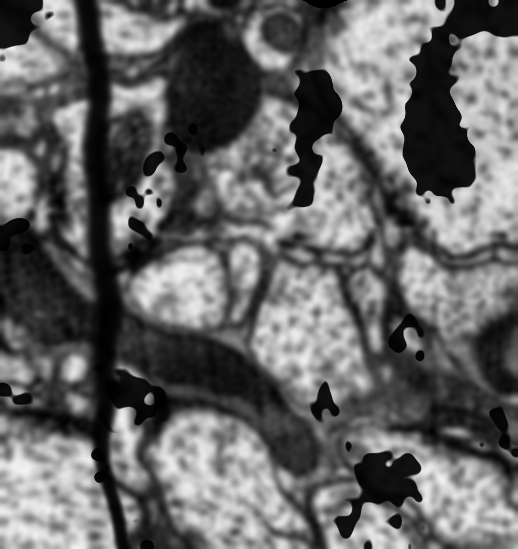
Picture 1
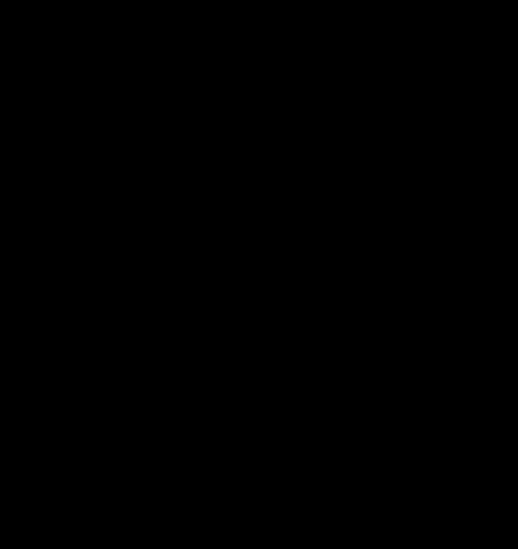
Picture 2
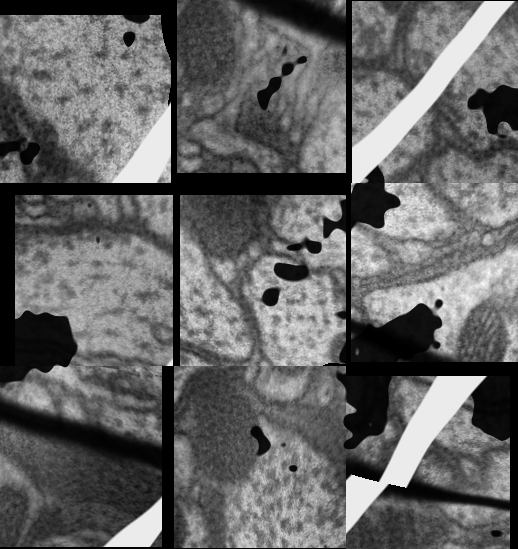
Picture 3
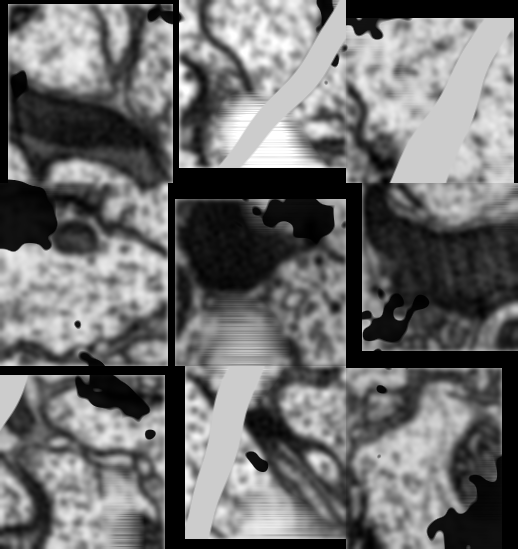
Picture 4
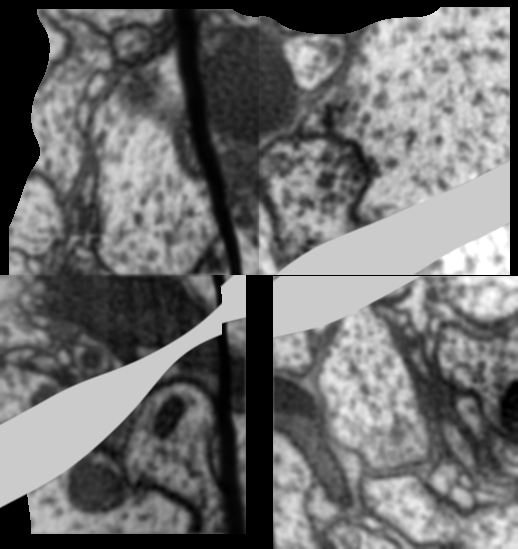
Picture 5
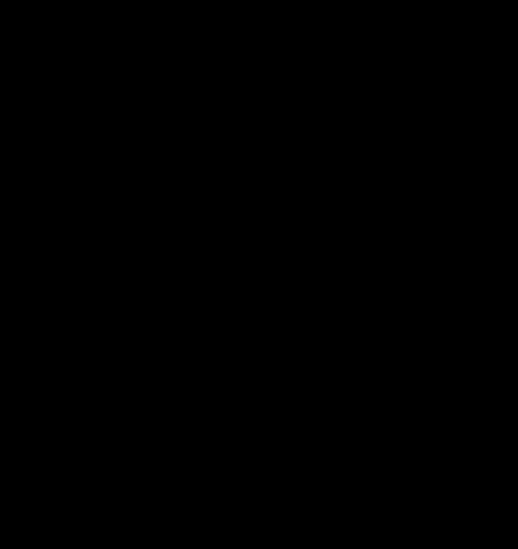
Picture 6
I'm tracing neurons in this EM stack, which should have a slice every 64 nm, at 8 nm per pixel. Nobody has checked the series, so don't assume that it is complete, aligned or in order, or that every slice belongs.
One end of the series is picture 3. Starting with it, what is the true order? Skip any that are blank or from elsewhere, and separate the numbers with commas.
3, 1, 4, 5

